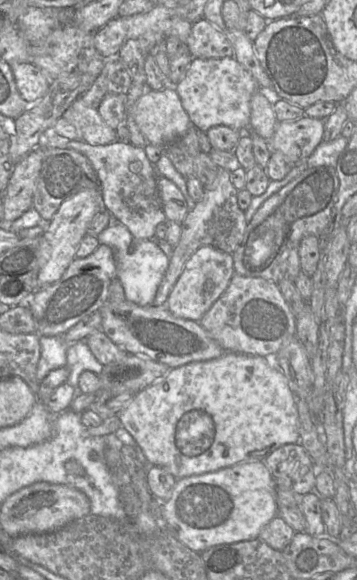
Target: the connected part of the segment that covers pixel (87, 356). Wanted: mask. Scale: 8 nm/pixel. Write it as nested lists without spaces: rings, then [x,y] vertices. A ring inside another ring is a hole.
[[[82,340],[69,344],[66,367],[70,372],[67,382],[75,390],[74,398],[82,394],[78,386],[81,373],[88,370],[99,376],[103,369],[103,365],[96,359],[86,342]]]

